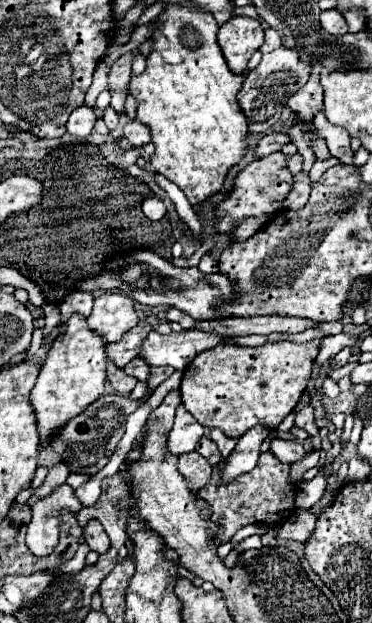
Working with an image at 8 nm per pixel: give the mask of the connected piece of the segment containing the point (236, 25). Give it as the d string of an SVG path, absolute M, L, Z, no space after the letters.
M232 16L218 30L218 44L234 74L244 74L250 56L262 46L262 42L264 30L260 20L248 16Z

